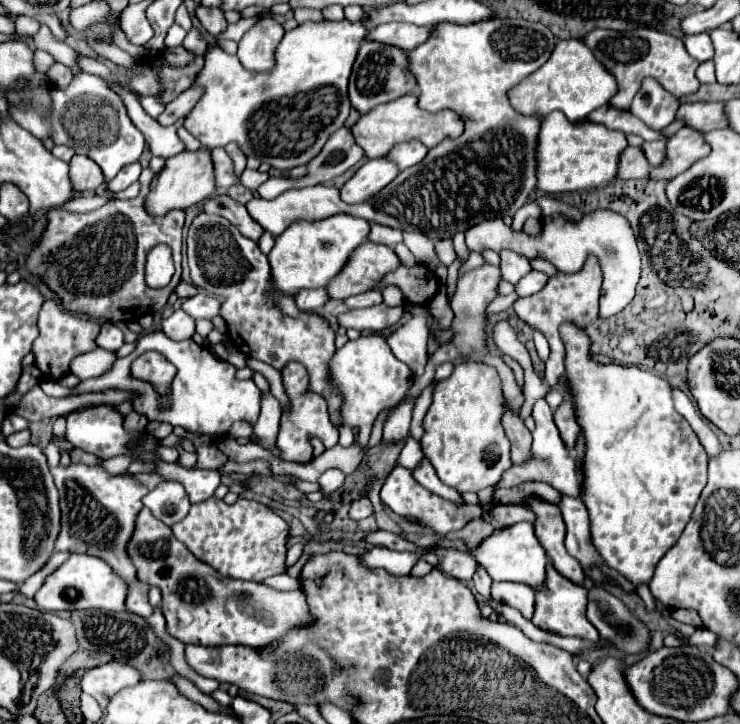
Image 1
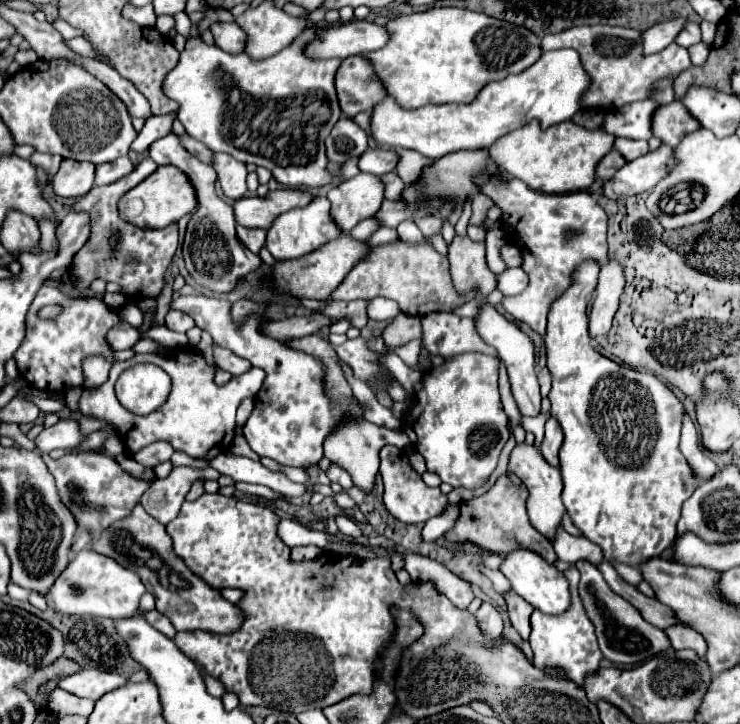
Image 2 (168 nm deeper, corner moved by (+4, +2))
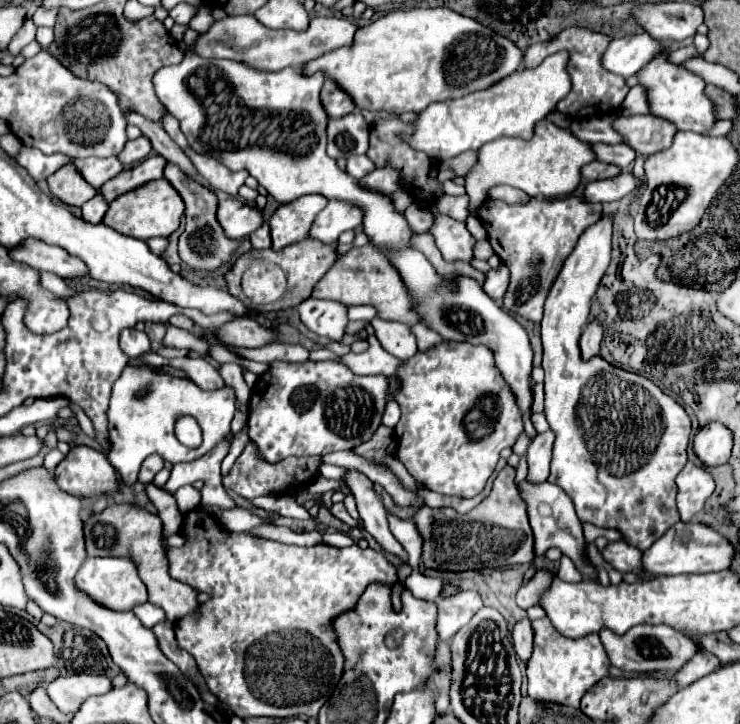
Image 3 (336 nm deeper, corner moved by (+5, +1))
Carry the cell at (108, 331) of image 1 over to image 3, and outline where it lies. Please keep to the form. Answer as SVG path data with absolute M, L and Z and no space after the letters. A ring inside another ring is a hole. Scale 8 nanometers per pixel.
M126 328L120 334L120 348L130 358L138 358L142 352L150 350L150 340L148 340L148 336L144 332L140 332L136 328Z

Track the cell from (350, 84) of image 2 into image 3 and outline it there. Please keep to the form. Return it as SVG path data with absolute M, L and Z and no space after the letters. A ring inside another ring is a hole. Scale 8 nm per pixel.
M326 78L324 88L322 88L322 104L326 106L326 114L330 114L330 118L342 118L344 114L350 114L356 110L350 94L346 94L338 86L338 82L330 78Z

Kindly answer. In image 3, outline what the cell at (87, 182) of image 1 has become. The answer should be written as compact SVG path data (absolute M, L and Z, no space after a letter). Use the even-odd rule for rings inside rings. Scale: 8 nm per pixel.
M66 164L60 170L56 170L48 178L48 188L56 198L60 198L62 202L66 202L70 206L82 206L84 202L88 202L90 198L96 196L96 188L90 186L82 178L78 168L72 164Z

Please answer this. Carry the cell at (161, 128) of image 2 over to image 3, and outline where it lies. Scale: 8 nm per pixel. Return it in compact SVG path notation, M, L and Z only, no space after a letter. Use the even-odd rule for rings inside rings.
M140 136L140 138L136 138L136 140L126 142L126 146L124 146L124 150L118 154L118 158L120 158L122 164L134 164L134 162L144 160L150 152L152 152L150 140L144 138L144 136Z

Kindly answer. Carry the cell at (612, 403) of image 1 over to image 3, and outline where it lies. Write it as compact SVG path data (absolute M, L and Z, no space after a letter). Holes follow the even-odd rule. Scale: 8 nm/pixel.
M602 216L600 222L596 222L594 226L590 226L588 230L584 230L584 234L580 236L574 252L570 254L570 258L566 258L556 282L552 284L550 288L550 294L546 298L546 304L544 304L544 318L542 318L542 346L544 346L544 358L542 358L542 368L546 372L546 378L544 378L544 392L546 392L546 418L548 418L548 424L552 428L552 432L556 434L556 442L554 442L554 454L552 454L552 472L550 472L550 478L548 482L554 482L558 484L574 502L574 508L576 508L576 514L582 522L590 522L594 526L604 526L604 528L612 528L612 530L618 530L622 534L622 540L638 550L648 550L670 526L674 526L678 520L680 520L680 514L678 514L678 508L676 508L676 476L678 472L682 470L682 466L686 464L686 448L688 448L688 440L690 440L690 418L688 414L684 412L684 408L668 394L664 394L652 380L644 378L644 376L638 376L634 372L628 372L628 370L622 370L622 368L616 368L612 366L610 362L606 362L602 356L594 356L590 360L584 360L582 354L580 354L580 334L582 334L582 328L586 326L588 322L588 316L590 316L590 306L592 306L592 298L600 286L600 280L602 276L606 274L608 270L608 264L610 264L610 238L612 238L612 226L610 226L610 218L608 216Z

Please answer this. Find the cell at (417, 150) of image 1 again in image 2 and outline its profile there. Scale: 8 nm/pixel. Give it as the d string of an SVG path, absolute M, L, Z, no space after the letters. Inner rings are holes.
M367 149L361 157L359 157L359 171L363 173L371 173L371 175L385 175L389 171L395 171L395 165L397 165L397 155L393 151L387 151L387 149Z

